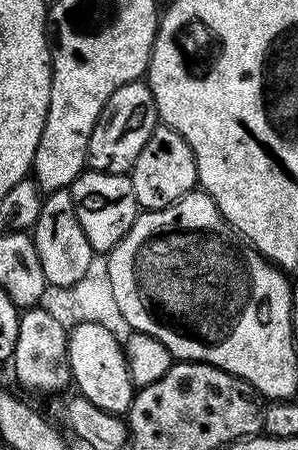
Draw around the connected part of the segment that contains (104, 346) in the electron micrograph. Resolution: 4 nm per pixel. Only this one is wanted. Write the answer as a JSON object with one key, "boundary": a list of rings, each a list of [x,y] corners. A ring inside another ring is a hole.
{"boundary":[[[96,322],[78,324],[68,332],[68,362],[73,387],[88,398],[88,402],[105,412],[129,413],[136,389],[130,381],[124,344],[119,337]]]}

